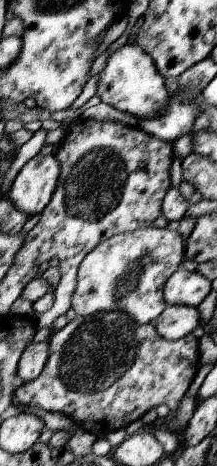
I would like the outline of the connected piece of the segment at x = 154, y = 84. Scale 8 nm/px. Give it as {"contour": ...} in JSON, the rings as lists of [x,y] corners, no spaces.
{"contour":[[[126,42],[122,47],[112,52],[105,68],[97,74],[98,87],[96,95],[101,102],[106,102],[117,110],[128,112],[131,116],[145,118],[145,116],[159,116],[161,110],[171,100],[167,92],[164,78],[157,72],[157,67],[149,55],[136,42]]]}

